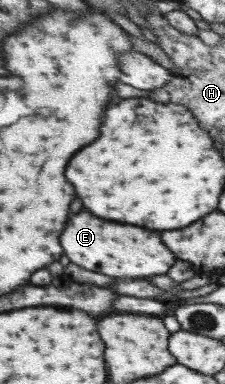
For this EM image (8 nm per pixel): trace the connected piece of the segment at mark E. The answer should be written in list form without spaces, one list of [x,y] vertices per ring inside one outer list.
[[[86,211],[76,213],[66,221],[64,231],[60,233],[60,245],[64,255],[70,259],[70,263],[108,277],[138,279],[148,275],[164,275],[174,263],[172,253],[160,243],[158,233],[134,225],[100,221],[98,217],[92,217]]]

